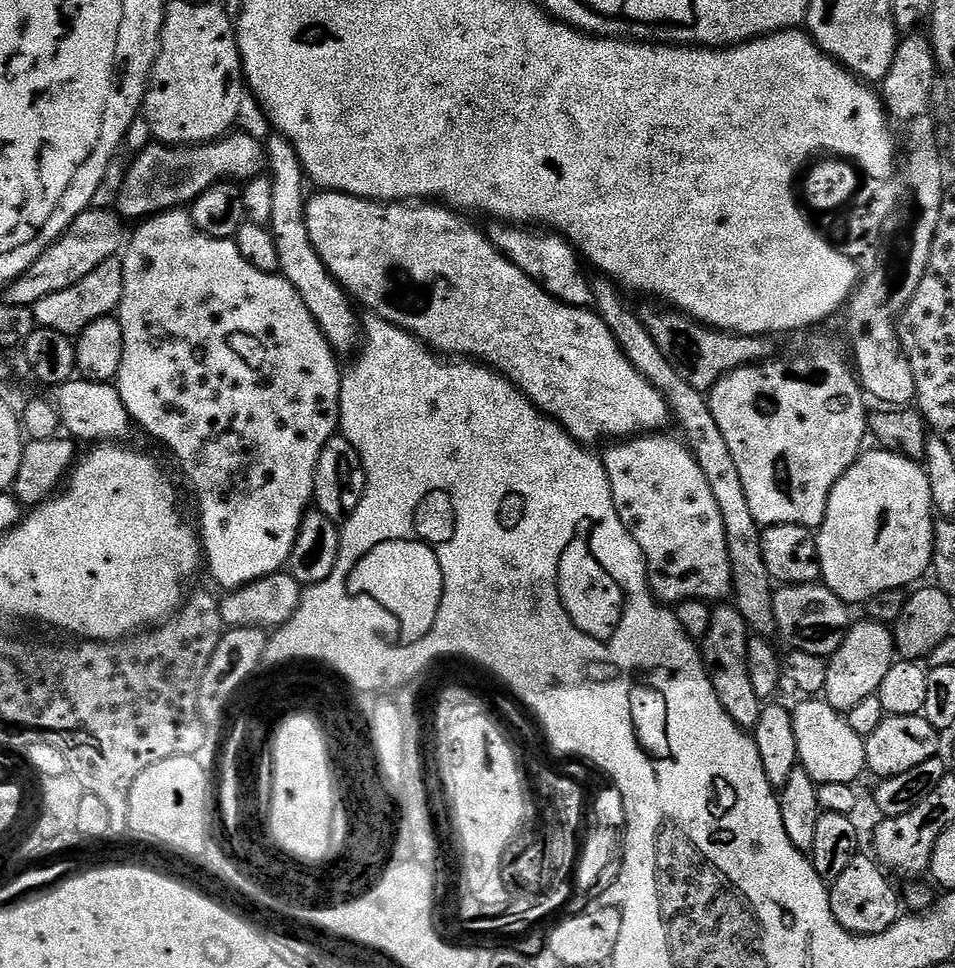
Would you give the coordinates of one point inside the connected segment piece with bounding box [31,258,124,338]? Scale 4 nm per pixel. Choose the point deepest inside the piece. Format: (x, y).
(99, 294)

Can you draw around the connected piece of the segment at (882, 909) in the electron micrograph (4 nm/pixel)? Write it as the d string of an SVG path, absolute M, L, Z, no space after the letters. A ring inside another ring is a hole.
M857 854L830 884L830 906L834 918L850 932L875 934L889 928L902 915L898 888L888 881L889 873L871 855ZM901 908L901 909L900 909Z

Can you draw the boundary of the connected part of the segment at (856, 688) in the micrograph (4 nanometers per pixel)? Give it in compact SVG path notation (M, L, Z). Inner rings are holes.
M864 618L861 624L853 623L844 636L842 646L838 646L836 653L828 660L823 699L827 700L835 712L846 714L858 706L862 698L870 698L879 693L886 673L897 659L896 640L889 625L875 618Z

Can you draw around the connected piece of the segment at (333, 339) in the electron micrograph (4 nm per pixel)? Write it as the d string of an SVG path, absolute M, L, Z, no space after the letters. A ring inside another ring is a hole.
M272 134L266 140L266 172L272 177L274 186L274 214L272 215L272 237L274 246L278 246L279 275L284 276L298 290L302 302L306 302L306 310L318 322L322 334L328 340L333 353L348 352L357 347L362 336L362 324L356 321L356 312L353 301L347 292L326 270L322 258L314 250L310 242L310 230L306 230L304 205L306 203L306 177L304 167L298 158L298 150L294 150L286 137Z

